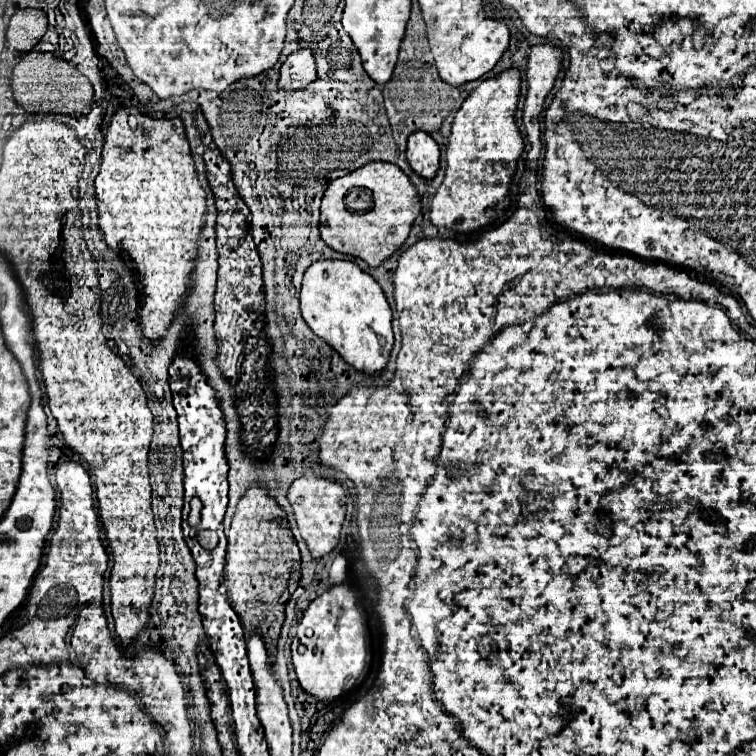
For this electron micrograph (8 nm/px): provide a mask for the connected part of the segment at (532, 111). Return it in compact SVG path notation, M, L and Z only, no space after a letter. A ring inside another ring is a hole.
M538 44L530 48L528 58L524 60L524 74L528 82L528 94L524 102L524 126L530 146L540 146L540 114L544 108L546 94L554 86L554 78L560 70L562 52L550 44Z

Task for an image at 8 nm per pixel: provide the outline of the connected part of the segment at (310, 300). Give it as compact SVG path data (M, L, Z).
M316 260L310 264L310 268L304 274L302 280L302 290L300 290L300 310L310 326L310 330L326 340L340 356L346 358L350 366L356 370L376 374L384 370L392 344L394 344L394 334L392 334L392 312L390 304L380 288L380 284L366 274L364 270L358 268L358 264L350 260Z

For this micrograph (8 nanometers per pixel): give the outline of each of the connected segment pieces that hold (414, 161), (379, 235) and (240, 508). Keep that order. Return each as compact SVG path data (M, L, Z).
M416 130L408 136L408 150L406 150L408 164L416 174L422 178L430 180L438 172L438 162L440 162L440 150L438 144L434 142L428 132Z
M368 162L326 188L320 208L320 236L332 250L378 266L406 242L416 216L420 216L420 196L410 178L396 164Z
M250 484L250 488L236 506L232 526L228 532L228 556L226 556L224 578L228 588L228 600L236 610L236 614L240 616L244 632L248 632L250 628L262 628L262 636L266 636L266 646L270 648L270 662L274 662L276 644L284 622L284 604L288 602L300 580L300 552L292 536L292 530L288 526L284 508L268 494L266 486Z

